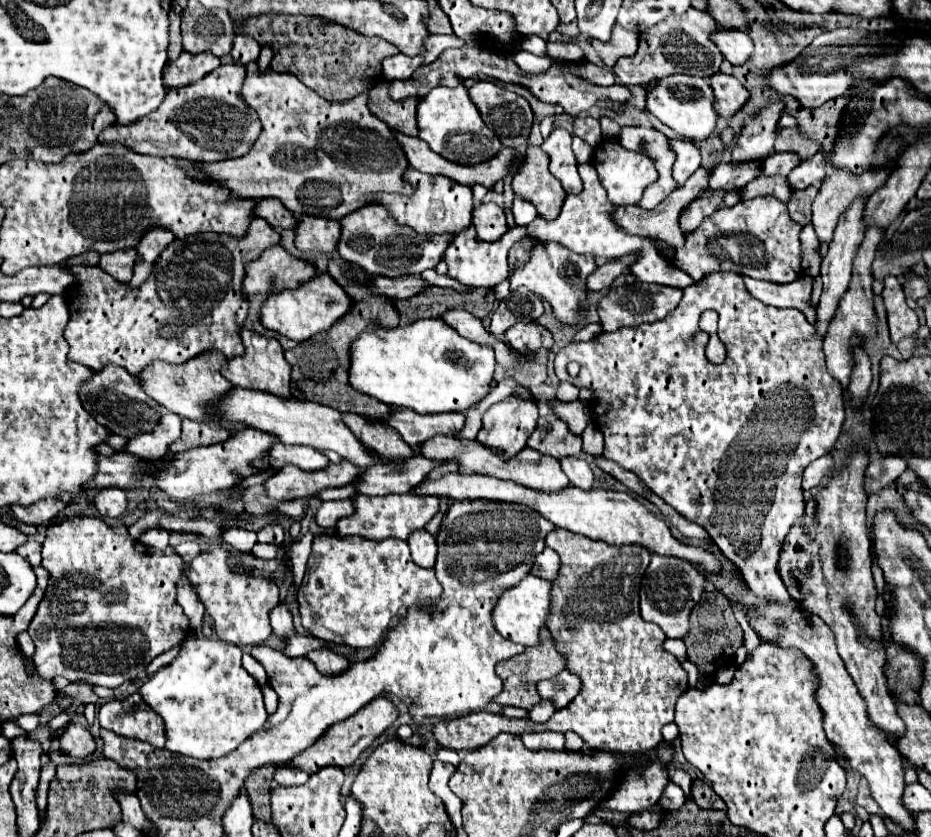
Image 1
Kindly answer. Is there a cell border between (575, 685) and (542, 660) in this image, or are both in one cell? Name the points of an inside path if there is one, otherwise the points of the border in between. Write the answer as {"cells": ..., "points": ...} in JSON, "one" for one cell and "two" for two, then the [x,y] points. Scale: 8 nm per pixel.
{"cells":"two","points":[[542,700],[539,693],[537,693],[537,683],[541,682],[542,680],[552,679],[555,675],[557,675],[558,672],[566,670]]}

